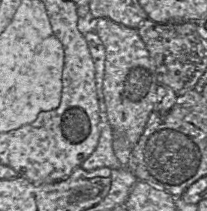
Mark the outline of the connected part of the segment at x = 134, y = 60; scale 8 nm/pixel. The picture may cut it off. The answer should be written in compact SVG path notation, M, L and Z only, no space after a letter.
M103 17L95 20L95 32L106 50L103 95L108 122L115 136L124 137L134 146L156 108L159 82L154 61L137 29Z

